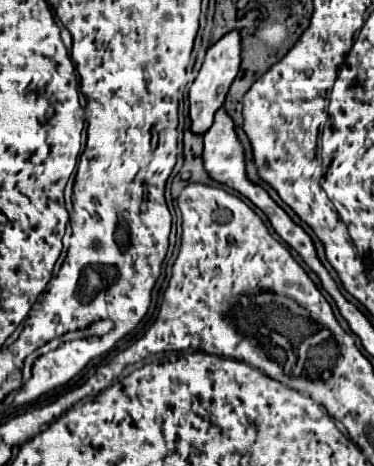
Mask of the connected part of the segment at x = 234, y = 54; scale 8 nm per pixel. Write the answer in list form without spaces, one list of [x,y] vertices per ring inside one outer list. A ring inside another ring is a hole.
[[[229,32],[225,34],[219,42],[215,42],[203,60],[203,66],[195,78],[195,84],[191,84],[189,90],[189,118],[191,118],[191,132],[193,134],[205,134],[211,124],[213,124],[213,116],[215,112],[223,106],[227,90],[231,86],[231,82],[235,80],[237,72],[239,72],[239,64],[241,64],[241,38],[239,32]]]

